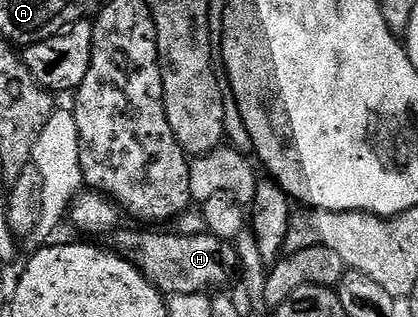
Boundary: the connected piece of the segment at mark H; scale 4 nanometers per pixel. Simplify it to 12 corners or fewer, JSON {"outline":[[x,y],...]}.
{"outline":[[119,228],[109,249],[163,296],[214,292],[239,273],[211,232]]}

